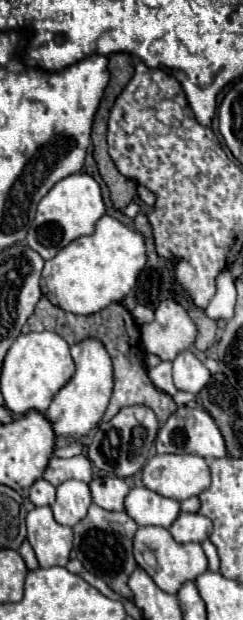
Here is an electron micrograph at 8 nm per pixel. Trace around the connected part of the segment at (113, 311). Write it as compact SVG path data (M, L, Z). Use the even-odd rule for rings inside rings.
M41 298L39 304L35 306L35 312L27 320L25 330L49 330L49 332L55 332L69 346L75 346L75 344L83 342L85 338L97 338L107 348L107 354L113 360L115 388L113 388L113 396L111 396L111 402L109 402L109 408L107 408L103 420L111 420L125 406L143 404L143 406L151 408L155 412L155 416L157 416L157 420L161 424L165 424L165 420L177 410L177 404L173 402L173 398L169 394L157 390L153 386L153 382L149 380L147 370L143 366L143 346L139 346L141 344L139 330L135 326L135 320L131 318L131 314L125 310L123 304L111 304L111 306L103 308L101 312L95 312L95 314L89 314L89 316L77 316L77 314L65 312L65 310L53 306L49 300Z

